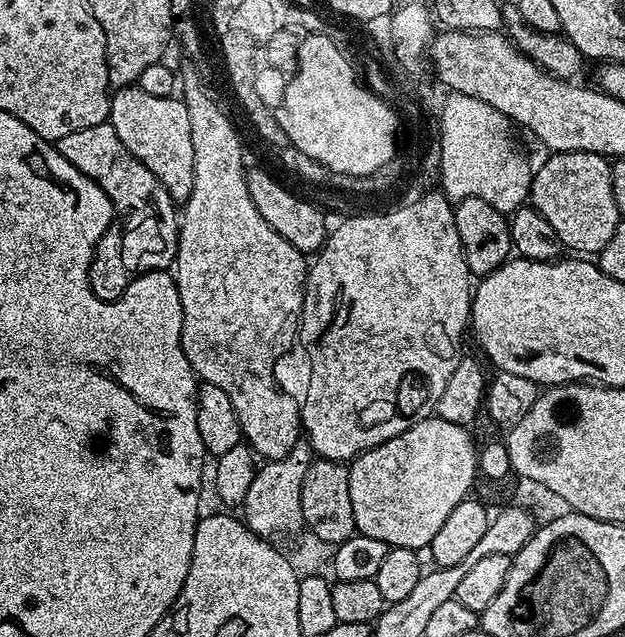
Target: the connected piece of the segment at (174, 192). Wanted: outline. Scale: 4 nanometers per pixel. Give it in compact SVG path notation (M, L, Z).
M136 85L112 92L107 122L119 133L119 141L136 159L151 169L163 189L175 201L188 199L193 188L195 153L191 149L191 121L187 118L187 105L180 98L155 97L143 93Z

